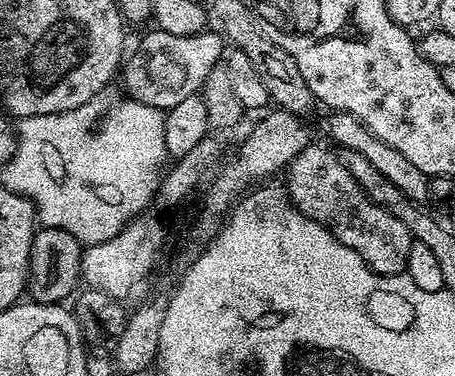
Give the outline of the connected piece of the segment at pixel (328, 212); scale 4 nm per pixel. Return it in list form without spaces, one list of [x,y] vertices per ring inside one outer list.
[[[311,145],[290,162],[285,172],[284,190],[291,203],[312,221],[328,229],[348,249],[352,249],[378,275],[400,275],[405,272],[412,236],[408,228],[392,213],[385,211],[364,193],[362,186],[348,173],[337,150]]]

